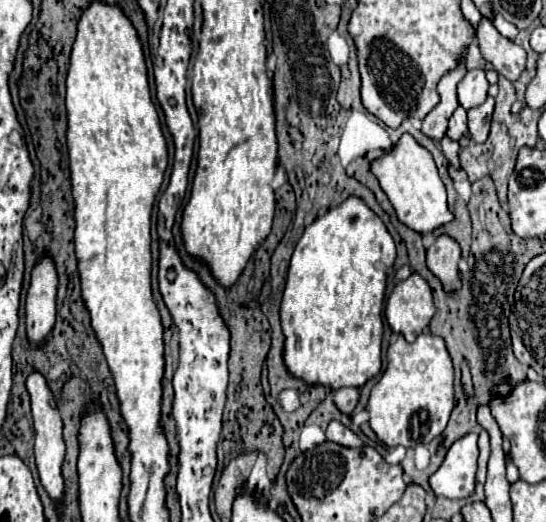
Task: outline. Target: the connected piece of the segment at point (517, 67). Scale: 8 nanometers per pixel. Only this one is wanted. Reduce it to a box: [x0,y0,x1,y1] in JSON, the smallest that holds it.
[477,16,525,80]

